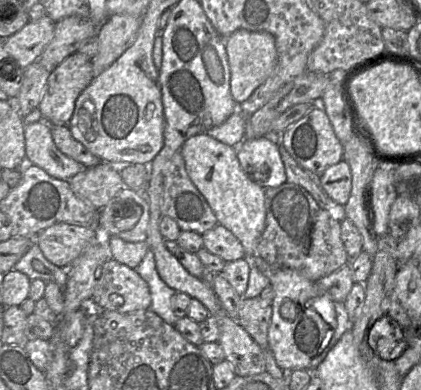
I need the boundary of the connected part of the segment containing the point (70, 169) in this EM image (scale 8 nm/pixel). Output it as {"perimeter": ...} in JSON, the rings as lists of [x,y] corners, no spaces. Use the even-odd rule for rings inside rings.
{"perimeter":[[[44,120],[24,125],[24,138],[27,161],[54,178],[69,181],[87,168],[59,150],[53,140],[51,126]]]}

